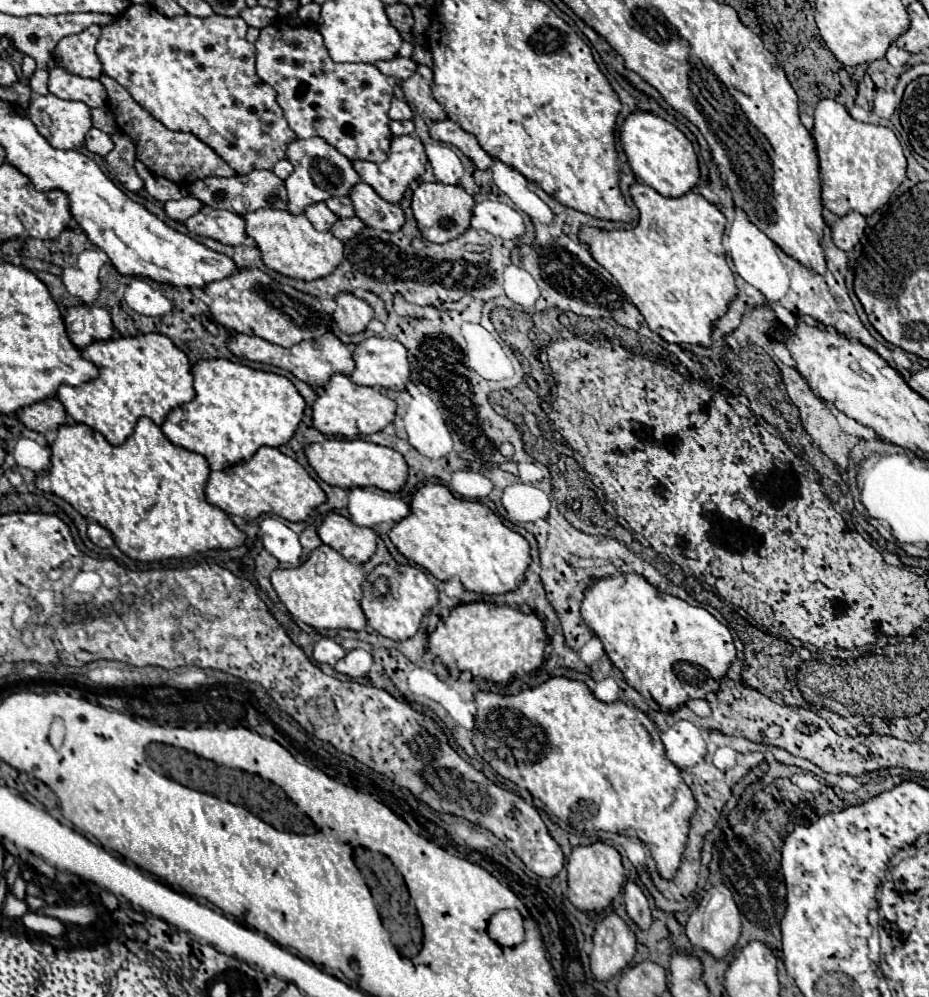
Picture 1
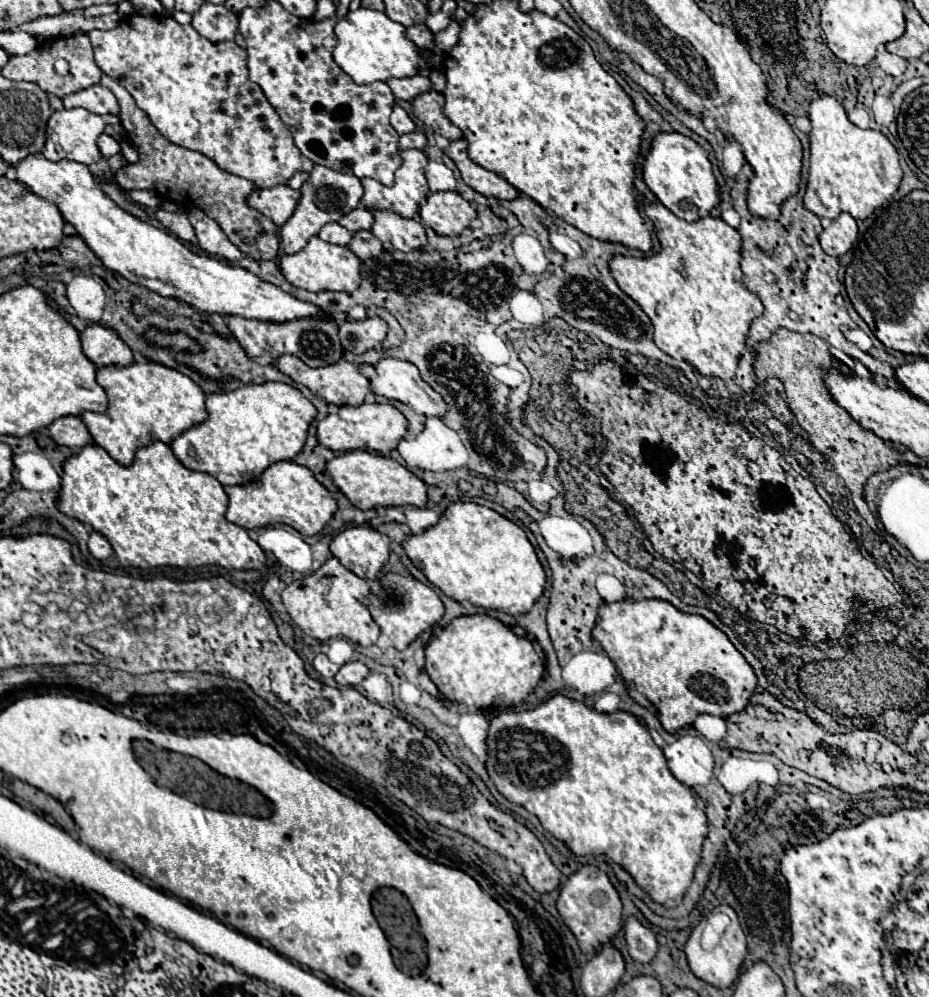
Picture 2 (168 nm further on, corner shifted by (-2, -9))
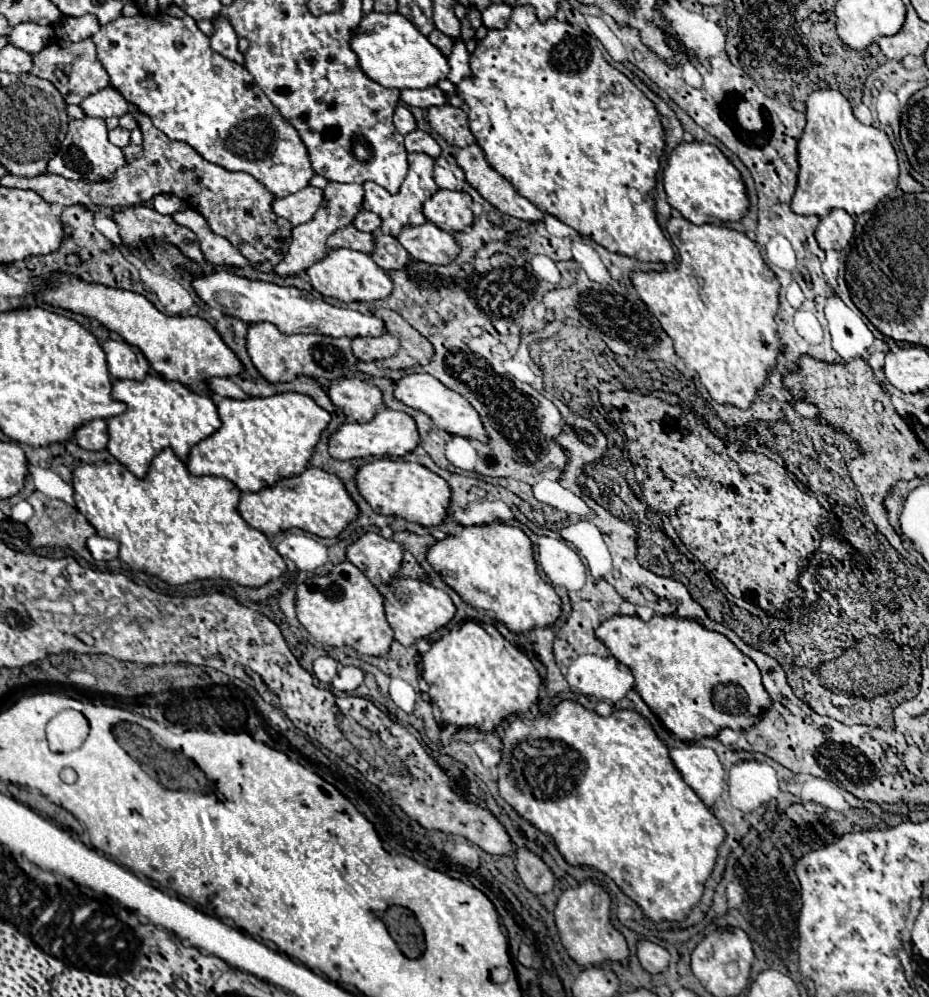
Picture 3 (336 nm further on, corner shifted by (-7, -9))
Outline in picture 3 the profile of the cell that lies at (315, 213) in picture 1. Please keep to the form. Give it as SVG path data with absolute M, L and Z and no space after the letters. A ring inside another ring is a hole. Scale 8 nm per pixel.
M345 226L337 230L329 238L329 248L351 248L365 254L371 254L375 250L375 236L369 232L361 232L355 226Z

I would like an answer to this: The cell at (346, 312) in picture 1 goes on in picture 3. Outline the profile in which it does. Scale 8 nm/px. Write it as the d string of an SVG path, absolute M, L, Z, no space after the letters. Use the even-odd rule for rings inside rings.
M385 332L379 338L355 338L353 340L353 354L363 362L375 362L383 358L395 356L399 350L399 338Z

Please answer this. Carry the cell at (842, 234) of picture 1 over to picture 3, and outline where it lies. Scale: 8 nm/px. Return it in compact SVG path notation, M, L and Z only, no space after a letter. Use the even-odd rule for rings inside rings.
M831 210L819 220L815 240L821 250L841 250L853 236L853 218L845 210Z

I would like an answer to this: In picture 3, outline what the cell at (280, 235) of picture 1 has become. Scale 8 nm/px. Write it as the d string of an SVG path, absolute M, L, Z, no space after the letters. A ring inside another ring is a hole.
M339 248L339 250L329 250L327 258L319 260L317 264L313 264L307 272L311 286L329 298L341 300L345 304L361 300L361 302L373 302L373 300L383 300L393 292L393 284L391 278L387 276L387 272L383 268L379 268L371 256L363 254L363 252L355 252L349 248Z

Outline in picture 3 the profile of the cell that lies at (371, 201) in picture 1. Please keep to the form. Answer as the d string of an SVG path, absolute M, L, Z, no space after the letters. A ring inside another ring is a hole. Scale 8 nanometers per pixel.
M431 222L415 228L403 228L397 240L413 256L413 260L427 264L449 264L459 254L459 242L453 238L453 234L437 228Z

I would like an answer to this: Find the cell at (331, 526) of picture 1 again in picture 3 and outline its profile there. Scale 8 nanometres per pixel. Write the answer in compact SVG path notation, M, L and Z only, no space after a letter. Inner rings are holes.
M367 532L347 548L347 560L355 564L373 586L387 584L403 562L403 548L375 532Z

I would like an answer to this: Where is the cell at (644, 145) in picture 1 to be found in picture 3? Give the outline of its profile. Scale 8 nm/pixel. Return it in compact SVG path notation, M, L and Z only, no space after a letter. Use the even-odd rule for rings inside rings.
M683 142L667 160L663 172L663 186L669 204L693 224L739 222L749 210L747 188L741 172L723 156L723 152L705 142Z

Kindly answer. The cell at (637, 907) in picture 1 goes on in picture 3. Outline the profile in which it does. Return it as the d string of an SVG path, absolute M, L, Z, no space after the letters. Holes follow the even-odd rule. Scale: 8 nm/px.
M641 940L637 944L637 956L641 966L651 974L659 974L669 966L669 952L663 946L649 940Z

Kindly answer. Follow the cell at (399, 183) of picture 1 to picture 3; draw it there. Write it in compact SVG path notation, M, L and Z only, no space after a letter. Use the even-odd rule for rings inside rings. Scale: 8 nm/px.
M409 154L409 170L407 170L407 176L405 176L397 194L387 192L383 186L379 186L375 182L363 184L363 188L365 188L363 208L381 216L383 234L399 236L399 232L405 226L421 226L427 222L427 218L423 216L423 202L439 190L439 186L433 180L433 166L435 166L435 160L429 158L427 154Z

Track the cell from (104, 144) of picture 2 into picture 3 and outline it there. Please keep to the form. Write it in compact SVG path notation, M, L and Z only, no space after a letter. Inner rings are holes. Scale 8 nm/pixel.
M121 126L109 132L109 140L111 140L115 146L119 146L119 148L125 148L125 146L129 144L129 138L131 138L131 132L125 130L125 128L121 128Z

